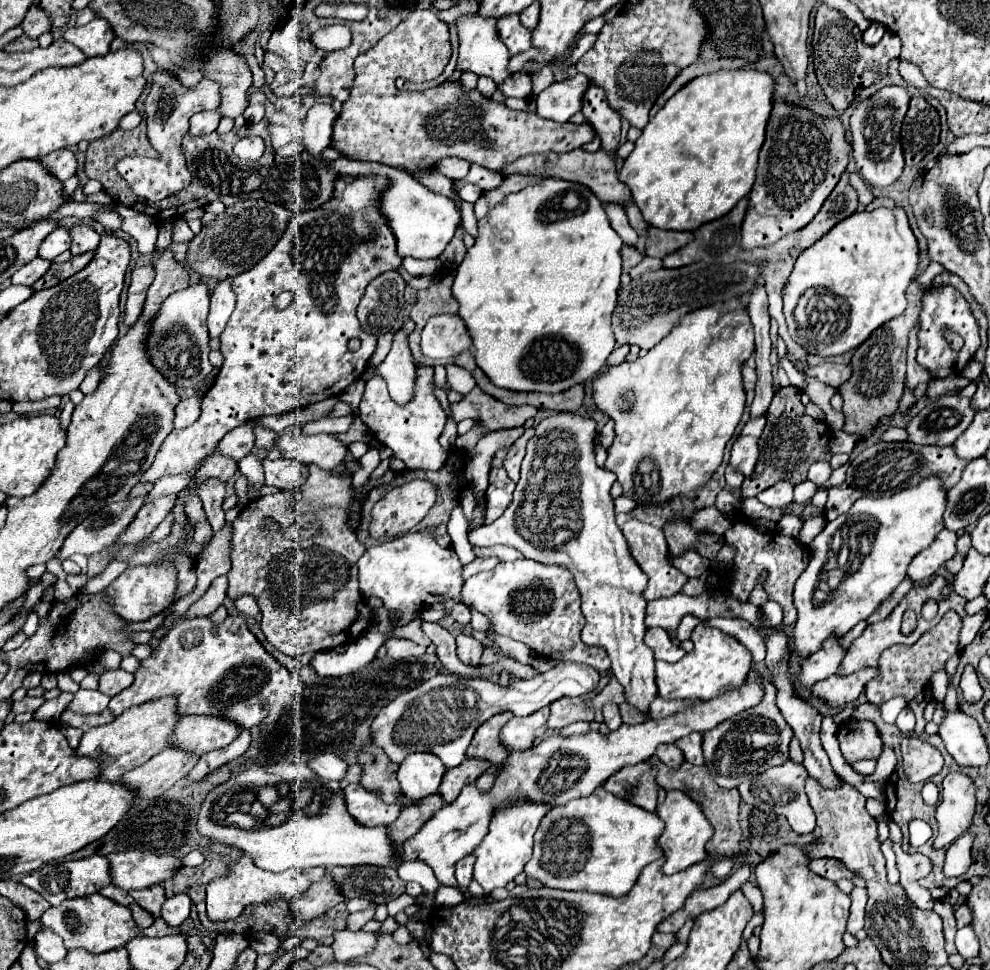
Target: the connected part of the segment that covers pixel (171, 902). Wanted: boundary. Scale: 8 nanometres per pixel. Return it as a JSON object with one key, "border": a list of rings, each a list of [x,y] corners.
{"border":[[[175,894],[165,900],[161,908],[161,918],[167,922],[167,926],[175,928],[183,924],[183,920],[189,916],[189,908],[191,908],[191,898],[183,894]]]}

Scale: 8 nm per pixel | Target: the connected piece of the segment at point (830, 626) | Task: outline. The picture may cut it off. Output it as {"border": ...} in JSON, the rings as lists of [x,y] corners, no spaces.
{"border":[[[931,476],[889,498],[861,498],[851,506],[847,516],[841,514],[835,520],[827,522],[823,532],[811,542],[809,566],[795,584],[793,604],[797,608],[797,622],[793,628],[789,656],[811,656],[813,652],[821,650],[827,638],[841,638],[857,622],[867,620],[875,612],[875,608],[905,580],[907,566],[915,554],[925,550],[943,530],[945,494],[947,492],[943,492],[939,478]]]}

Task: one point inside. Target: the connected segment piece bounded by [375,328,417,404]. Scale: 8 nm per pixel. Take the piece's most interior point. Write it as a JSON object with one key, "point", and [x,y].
{"point":[398,369]}

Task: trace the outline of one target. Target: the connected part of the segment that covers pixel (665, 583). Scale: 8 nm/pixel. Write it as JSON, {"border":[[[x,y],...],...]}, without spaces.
{"border":[[[617,514],[615,520],[617,520],[617,526],[619,526],[619,530],[623,532],[623,536],[627,540],[627,546],[629,546],[629,552],[631,552],[633,560],[639,564],[639,568],[649,578],[647,588],[643,590],[643,598],[647,602],[651,602],[655,598],[663,598],[663,596],[677,594],[685,586],[687,576],[669,564],[669,560],[667,560],[669,558],[669,548],[667,548],[663,530],[659,530],[655,526],[649,526],[649,524],[643,524],[637,518],[633,518],[631,514]]]}

